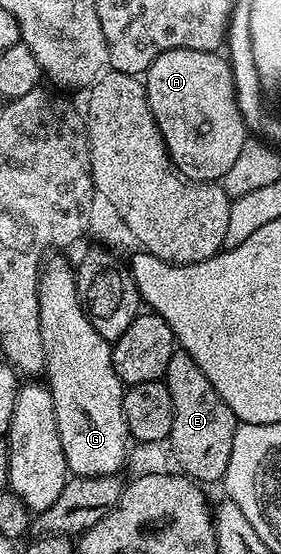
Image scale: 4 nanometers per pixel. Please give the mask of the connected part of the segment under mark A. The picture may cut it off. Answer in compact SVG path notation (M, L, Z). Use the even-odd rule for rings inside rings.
M177 48L161 52L145 75L147 99L161 128L171 163L190 182L218 183L233 168L249 131L238 107L231 63L213 50Z

